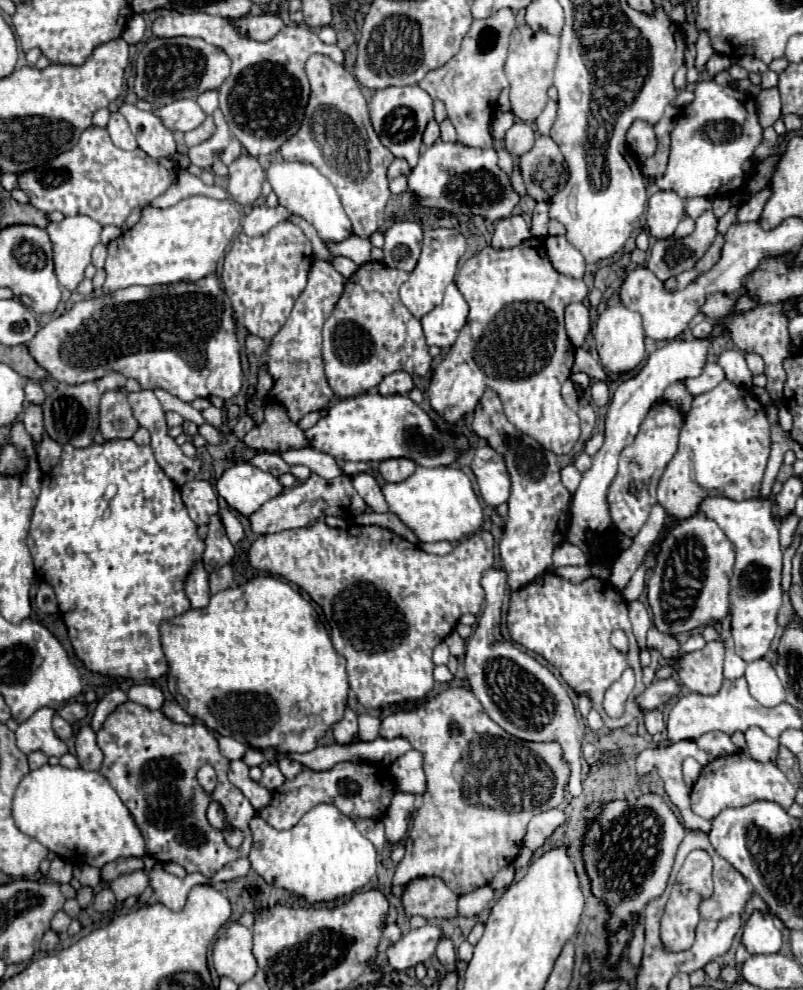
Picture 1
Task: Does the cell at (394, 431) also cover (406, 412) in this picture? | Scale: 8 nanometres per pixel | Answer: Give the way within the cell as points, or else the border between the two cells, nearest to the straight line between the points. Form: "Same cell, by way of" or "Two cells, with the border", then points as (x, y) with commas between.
Same cell, by way of (400, 420)

